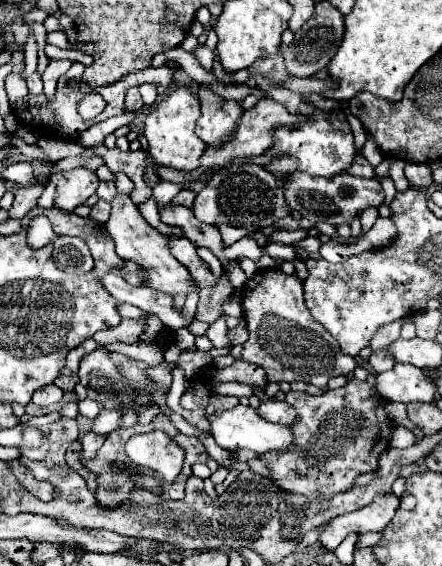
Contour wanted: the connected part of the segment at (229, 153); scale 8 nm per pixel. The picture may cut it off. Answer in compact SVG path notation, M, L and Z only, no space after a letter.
M261 98L257 102L257 106L243 112L239 128L235 130L235 140L231 144L225 144L221 150L213 150L213 148L205 150L203 160L201 160L201 168L197 168L193 172L179 172L179 170L171 170L171 168L159 168L159 178L169 180L169 182L187 182L187 180L199 178L209 166L225 166L225 164L233 162L235 158L259 156L259 154L267 152L275 144L275 140L273 140L275 126L293 126L295 122L299 122L299 118L303 118L303 116L301 114L291 114L285 106L279 106L279 102L271 102L269 98Z

